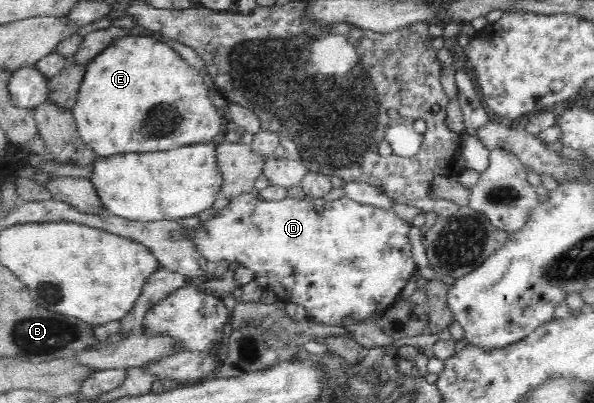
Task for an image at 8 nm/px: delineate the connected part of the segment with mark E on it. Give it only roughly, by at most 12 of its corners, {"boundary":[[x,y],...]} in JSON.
{"boundary":[[126,36],[73,106],[100,157],[213,141],[222,115],[168,44]]}

